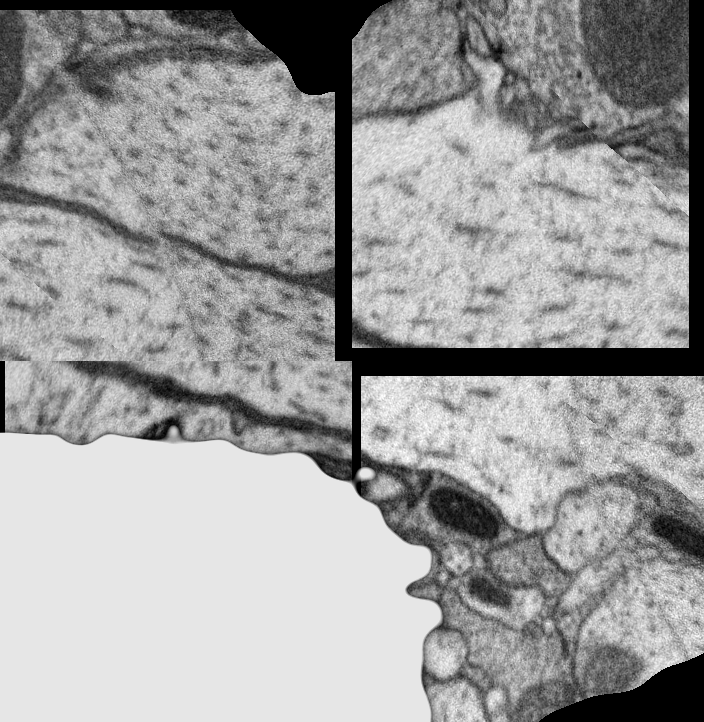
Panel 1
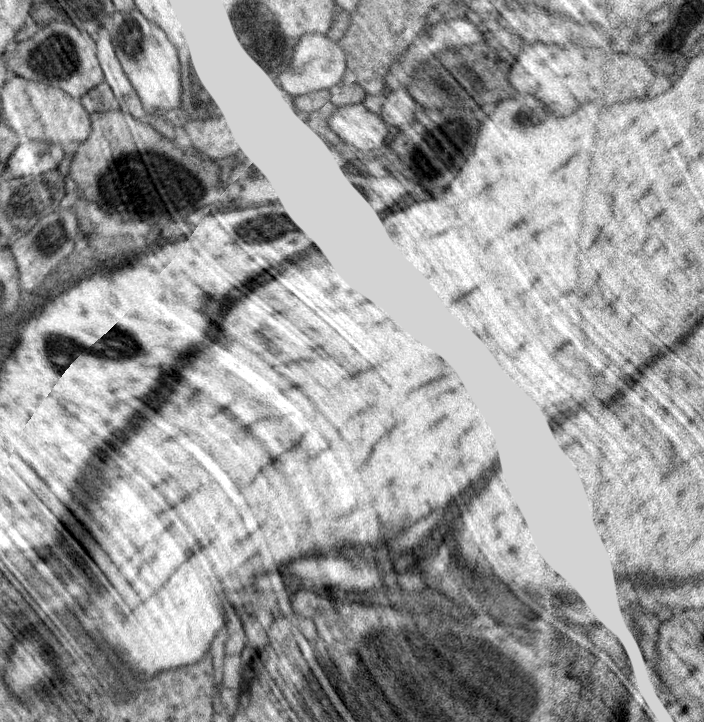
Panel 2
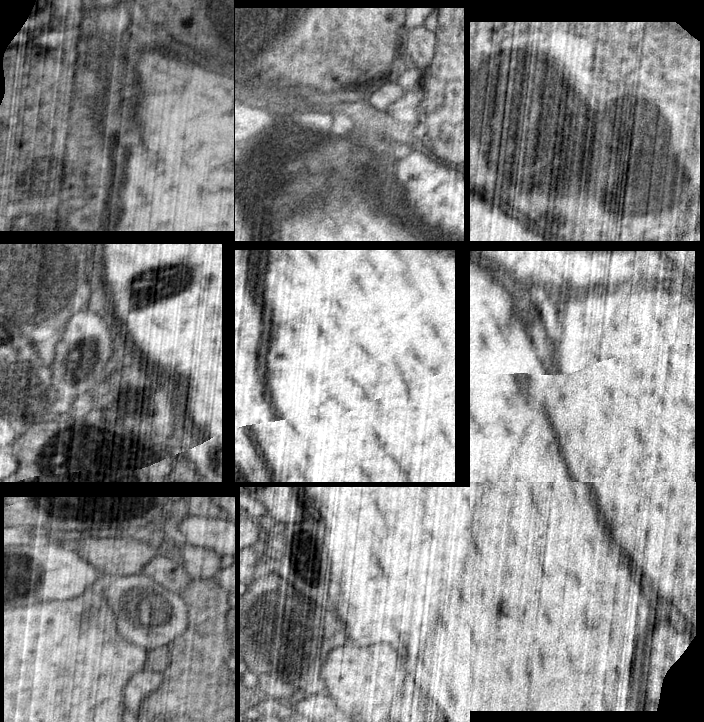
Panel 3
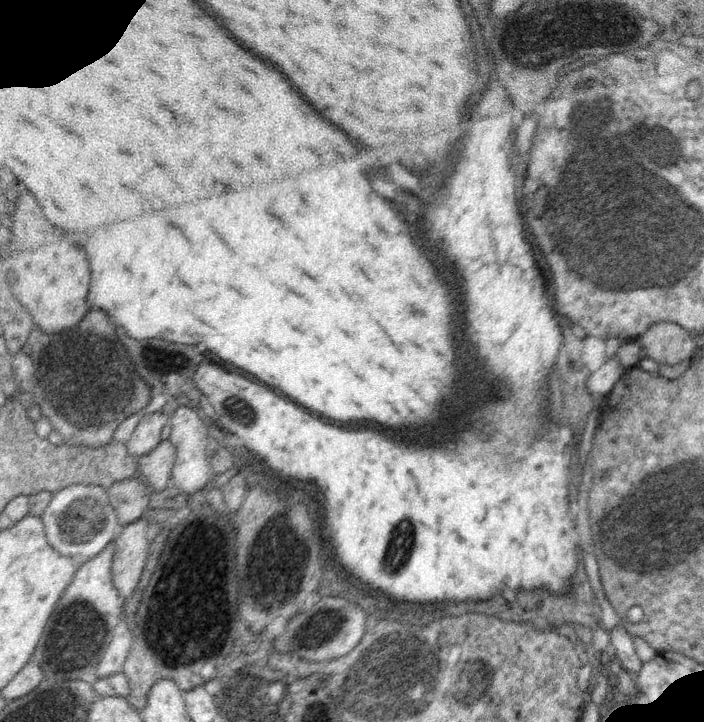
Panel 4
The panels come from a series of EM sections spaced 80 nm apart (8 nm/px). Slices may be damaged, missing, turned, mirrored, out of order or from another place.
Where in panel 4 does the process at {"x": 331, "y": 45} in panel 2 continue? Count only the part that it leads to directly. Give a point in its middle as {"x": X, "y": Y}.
{"x": 78, "y": 522}

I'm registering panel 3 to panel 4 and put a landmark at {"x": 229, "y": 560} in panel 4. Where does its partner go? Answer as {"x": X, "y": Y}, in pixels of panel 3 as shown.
{"x": 131, "y": 443}

